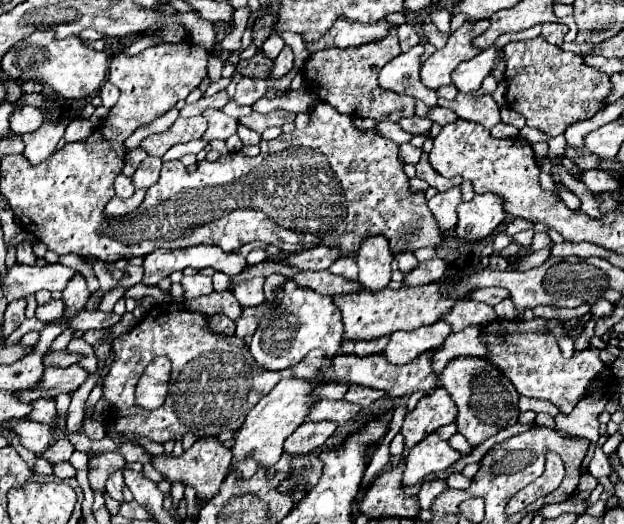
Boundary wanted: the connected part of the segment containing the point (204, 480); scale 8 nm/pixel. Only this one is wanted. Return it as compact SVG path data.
M200 437L188 451L184 451L182 457L172 457L172 455L158 455L154 457L154 469L162 473L162 477L168 483L184 483L196 489L196 495L200 501L210 501L218 491L220 485L228 473L228 465L232 461L232 451L226 449L216 437Z

